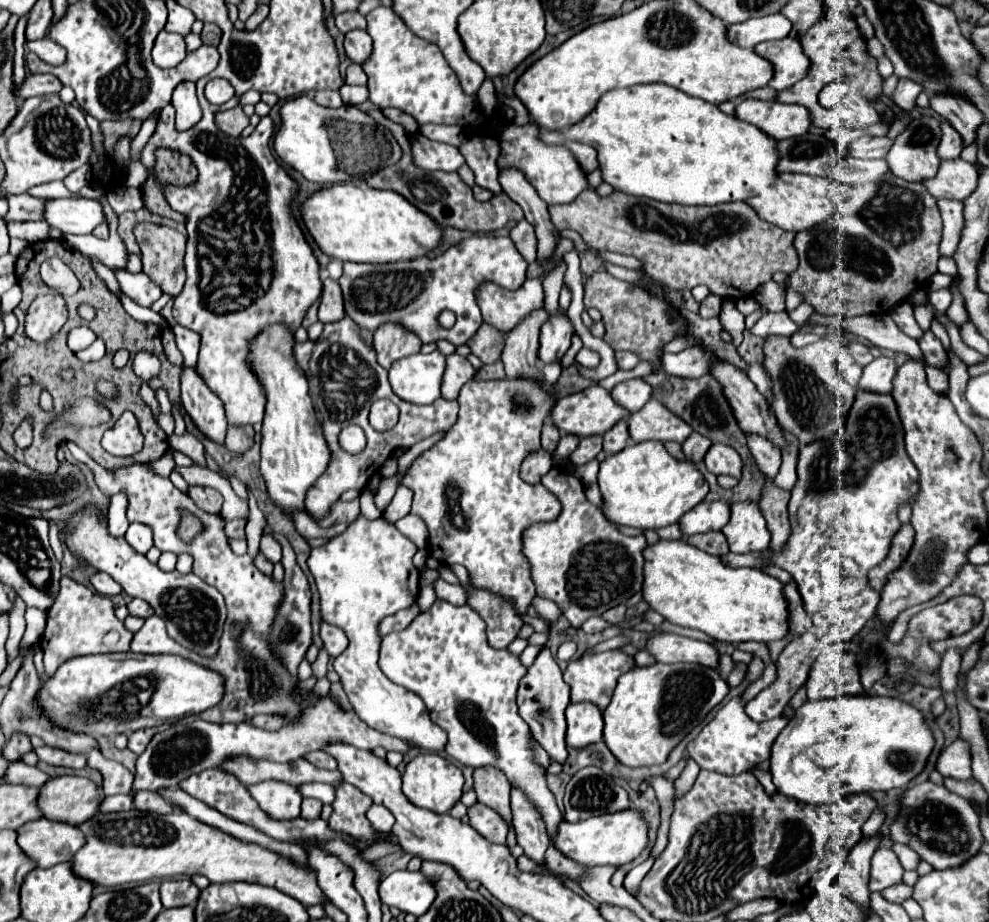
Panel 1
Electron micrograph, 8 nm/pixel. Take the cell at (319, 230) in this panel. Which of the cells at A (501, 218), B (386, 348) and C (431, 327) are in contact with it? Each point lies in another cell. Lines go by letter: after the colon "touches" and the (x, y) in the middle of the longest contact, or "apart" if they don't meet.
A: touches (407, 201)
B: apart
C: touches (384, 262)

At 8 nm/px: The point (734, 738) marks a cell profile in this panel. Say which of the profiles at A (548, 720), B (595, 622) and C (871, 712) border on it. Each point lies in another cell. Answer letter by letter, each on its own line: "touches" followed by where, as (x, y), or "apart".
A: apart
B: apart
C: touches (775, 739)

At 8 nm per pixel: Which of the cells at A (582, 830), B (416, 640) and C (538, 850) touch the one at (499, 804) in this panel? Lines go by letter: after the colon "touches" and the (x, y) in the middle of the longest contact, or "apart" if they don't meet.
A: apart
B: touches (496, 768)
C: touches (509, 804)

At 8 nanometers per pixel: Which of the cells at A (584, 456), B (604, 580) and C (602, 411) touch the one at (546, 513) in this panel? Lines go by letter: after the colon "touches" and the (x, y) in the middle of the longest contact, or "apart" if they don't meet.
A: apart
B: touches (538, 523)
C: touches (553, 406)

